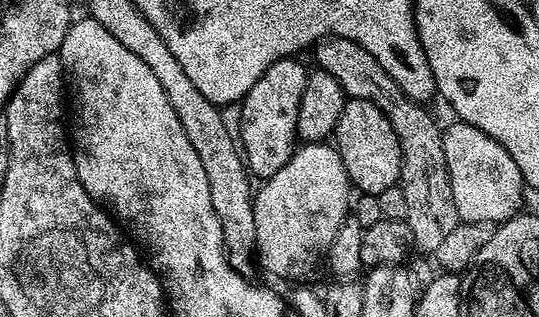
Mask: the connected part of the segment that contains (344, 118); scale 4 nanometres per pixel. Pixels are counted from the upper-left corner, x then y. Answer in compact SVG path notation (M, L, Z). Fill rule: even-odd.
M348 99L341 111L341 119L337 119L333 144L339 150L347 177L359 193L378 194L398 186L403 152L397 134L393 132L393 123L385 119L381 107L365 99Z

